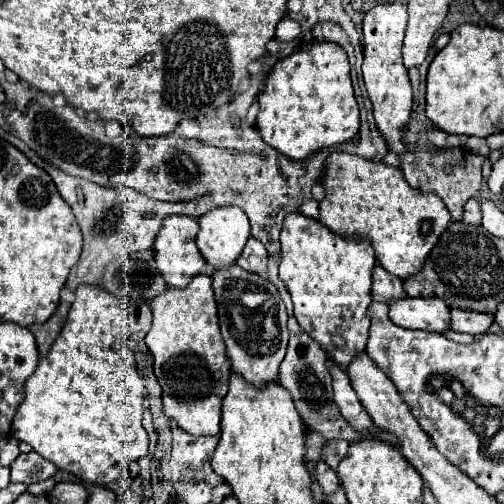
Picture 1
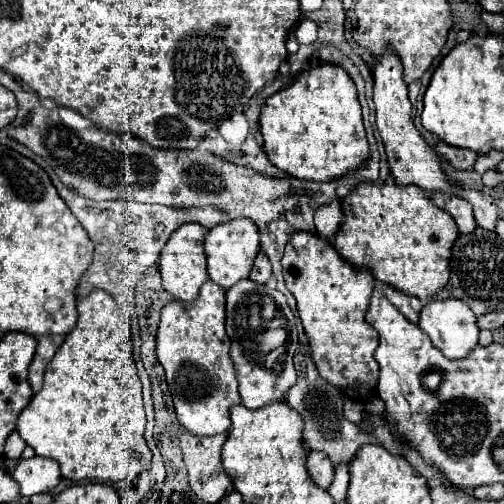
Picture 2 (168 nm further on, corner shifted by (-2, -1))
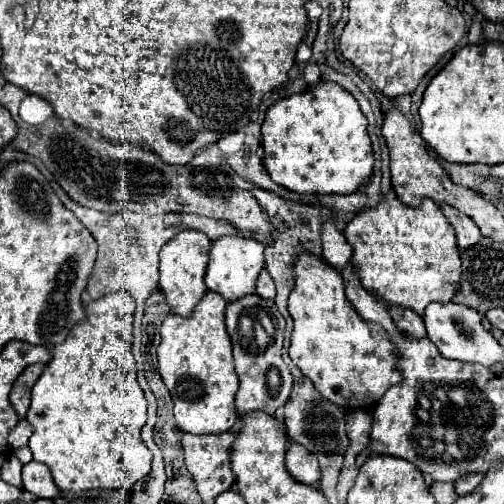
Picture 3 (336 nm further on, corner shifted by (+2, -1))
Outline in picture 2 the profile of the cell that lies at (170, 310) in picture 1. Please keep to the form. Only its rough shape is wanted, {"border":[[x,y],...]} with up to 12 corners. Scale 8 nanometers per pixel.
{"border":[[226,292],[168,302],[156,334],[178,422],[230,430],[240,404]]}

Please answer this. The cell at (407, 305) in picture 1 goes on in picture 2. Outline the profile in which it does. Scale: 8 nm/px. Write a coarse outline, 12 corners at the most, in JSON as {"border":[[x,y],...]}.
{"border":[[434,300],[420,330],[446,358],[478,344],[476,316],[460,300]]}

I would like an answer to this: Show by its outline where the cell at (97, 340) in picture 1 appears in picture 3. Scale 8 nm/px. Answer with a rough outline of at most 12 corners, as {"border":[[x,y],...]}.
{"border":[[134,300],[52,350],[28,448],[62,492],[150,472]]}

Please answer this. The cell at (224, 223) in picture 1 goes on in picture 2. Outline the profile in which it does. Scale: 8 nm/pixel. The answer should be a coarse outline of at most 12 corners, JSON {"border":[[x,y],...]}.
{"border":[[248,218],[208,230],[210,280],[228,290],[260,254]]}

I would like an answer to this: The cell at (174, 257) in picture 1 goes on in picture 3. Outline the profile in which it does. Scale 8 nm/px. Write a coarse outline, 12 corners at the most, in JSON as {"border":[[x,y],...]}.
{"border":[[182,230],[160,250],[160,290],[188,316],[206,294],[210,240]]}

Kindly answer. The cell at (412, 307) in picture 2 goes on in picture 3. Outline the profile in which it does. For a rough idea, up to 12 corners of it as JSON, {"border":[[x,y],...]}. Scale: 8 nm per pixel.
{"border":[[390,306],[404,334],[426,336],[422,316],[402,306]]}

